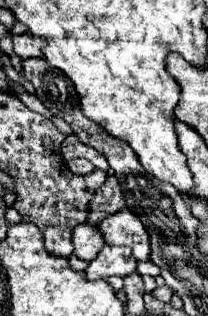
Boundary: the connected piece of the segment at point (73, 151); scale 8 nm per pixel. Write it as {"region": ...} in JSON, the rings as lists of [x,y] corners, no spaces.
{"region":[[[67,136],[67,138],[63,140],[63,144],[61,144],[61,154],[63,154],[65,160],[71,160],[71,158],[75,158],[75,156],[79,156],[79,158],[87,158],[89,162],[93,162],[95,168],[109,170],[109,164],[107,164],[105,156],[99,154],[97,150],[93,150],[93,148],[85,146],[85,144],[81,144],[77,136]]]}

